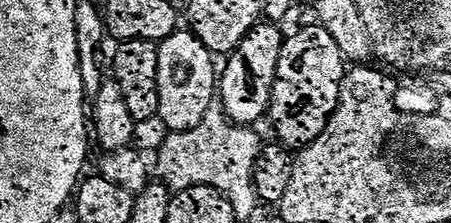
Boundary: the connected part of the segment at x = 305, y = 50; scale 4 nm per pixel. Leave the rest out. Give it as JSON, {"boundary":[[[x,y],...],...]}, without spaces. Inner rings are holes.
{"boundary":[[[318,23],[307,25],[296,33],[282,38],[279,56],[273,64],[275,82],[271,85],[271,106],[266,106],[266,120],[271,120],[275,133],[284,146],[302,147],[314,138],[321,128],[319,112],[327,105],[327,100],[337,93],[335,84],[343,77],[345,58],[340,53],[333,35]]]}

